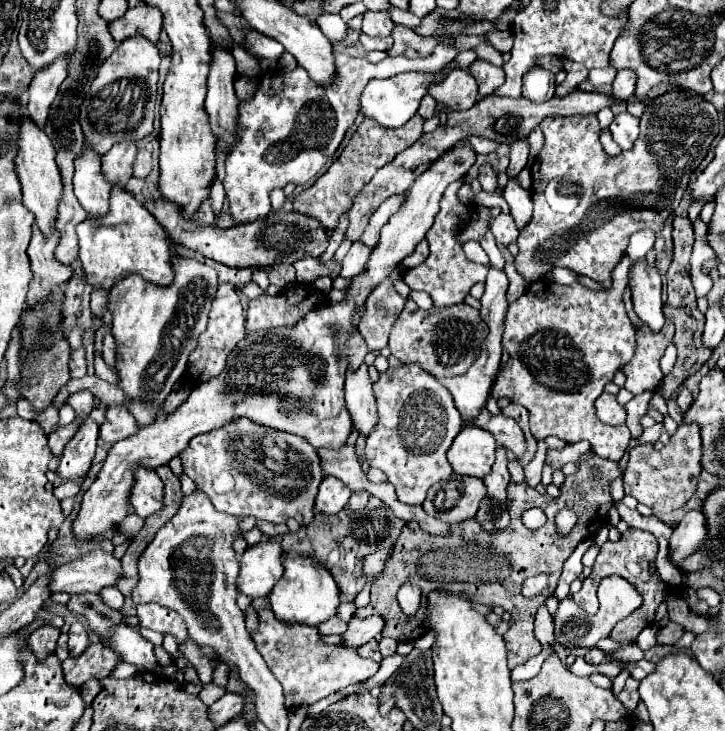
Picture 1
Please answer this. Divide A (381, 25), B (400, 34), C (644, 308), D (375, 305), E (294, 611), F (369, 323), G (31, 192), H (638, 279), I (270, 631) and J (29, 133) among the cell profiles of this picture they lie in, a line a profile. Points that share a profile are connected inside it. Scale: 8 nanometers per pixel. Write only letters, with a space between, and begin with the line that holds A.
A
B
C H
D F
E
G J
I

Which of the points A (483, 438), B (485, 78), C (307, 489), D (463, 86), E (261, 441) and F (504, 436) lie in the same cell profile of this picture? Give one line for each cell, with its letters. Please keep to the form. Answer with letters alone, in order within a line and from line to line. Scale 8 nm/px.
A
B
C E
D
F

